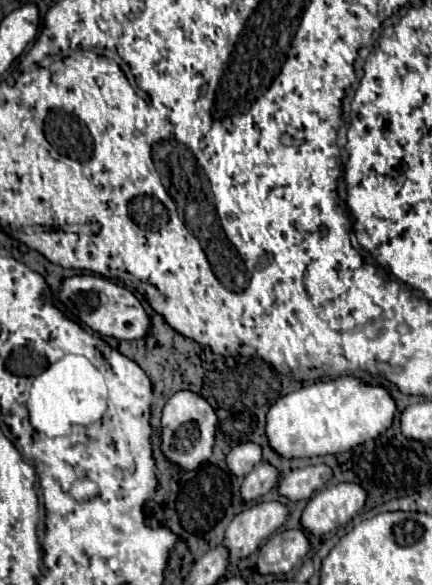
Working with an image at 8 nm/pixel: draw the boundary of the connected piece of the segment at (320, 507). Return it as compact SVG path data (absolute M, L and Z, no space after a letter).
M336 484L320 490L306 504L300 524L302 530L320 536L346 526L366 504L366 492L358 484Z

